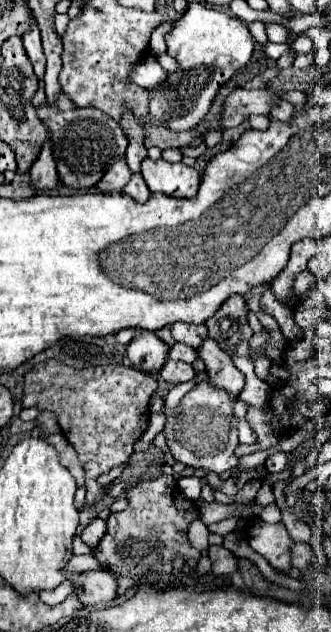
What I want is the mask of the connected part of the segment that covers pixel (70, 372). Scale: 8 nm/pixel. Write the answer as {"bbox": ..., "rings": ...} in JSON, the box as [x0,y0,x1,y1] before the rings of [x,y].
{"bbox":[24,360,156,508],"rings":[[[48,360],[24,376],[24,408],[38,406],[40,410],[52,410],[86,470],[88,492],[82,508],[90,508],[106,496],[108,488],[98,484],[98,476],[130,460],[134,442],[148,426],[148,400],[156,388],[156,378],[124,364],[76,370],[62,362]]]}

